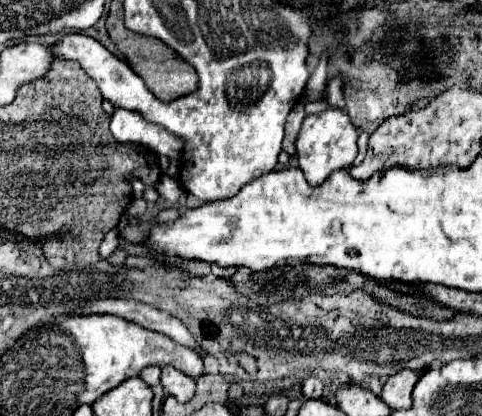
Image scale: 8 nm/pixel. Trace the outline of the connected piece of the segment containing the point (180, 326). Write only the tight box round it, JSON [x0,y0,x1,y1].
[74,299,210,359]

